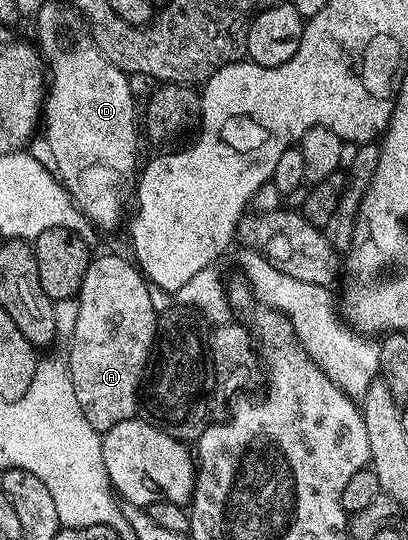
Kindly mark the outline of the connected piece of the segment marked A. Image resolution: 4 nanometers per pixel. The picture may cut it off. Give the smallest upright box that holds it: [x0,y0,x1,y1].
[65,254,157,432]

